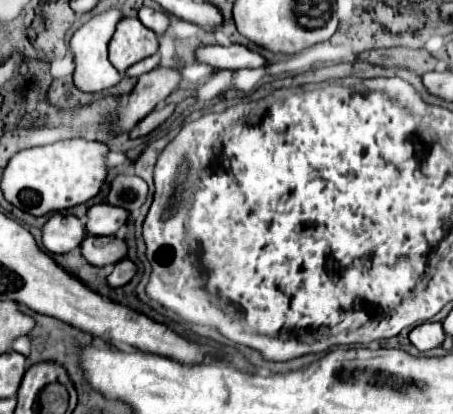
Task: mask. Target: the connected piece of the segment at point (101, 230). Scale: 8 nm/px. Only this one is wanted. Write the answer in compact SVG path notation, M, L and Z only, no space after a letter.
M94 204L84 218L84 226L88 234L94 236L114 236L118 228L126 222L128 212L110 204Z

